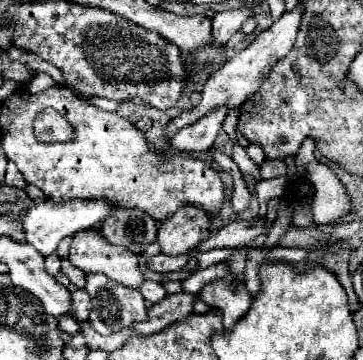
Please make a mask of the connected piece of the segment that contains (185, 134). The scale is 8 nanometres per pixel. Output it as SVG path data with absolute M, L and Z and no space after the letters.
M217 107L215 111L209 111L193 125L177 131L169 141L171 147L175 151L185 151L185 153L209 151L225 117L227 117L227 107Z

